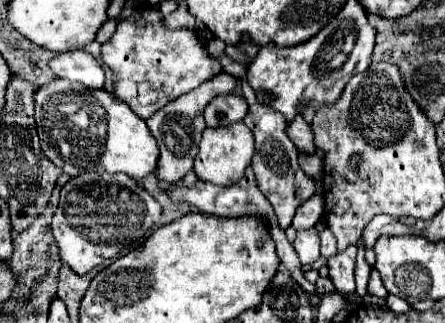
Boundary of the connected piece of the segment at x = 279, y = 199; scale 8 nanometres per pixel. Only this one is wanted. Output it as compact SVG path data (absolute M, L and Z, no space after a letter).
M241 86L241 88L243 88L245 100L251 106L251 110L249 110L249 114L247 114L247 118L243 122L247 124L247 128L251 128L253 136L255 136L255 154L253 154L251 166L253 166L253 172L257 176L259 190L271 202L271 206L275 210L275 216L279 220L279 226L281 226L281 230L285 230L291 224L293 214L299 208L299 204L303 204L309 196L315 194L315 184L311 182L311 178L305 176L305 172L299 166L297 148L287 136L285 116L279 114L271 106L257 104L255 102L255 90L251 86Z

